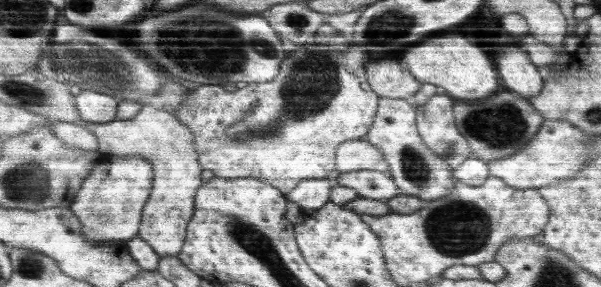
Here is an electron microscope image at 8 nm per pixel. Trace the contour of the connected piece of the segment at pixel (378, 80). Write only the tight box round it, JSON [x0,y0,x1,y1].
[365,60,422,99]

